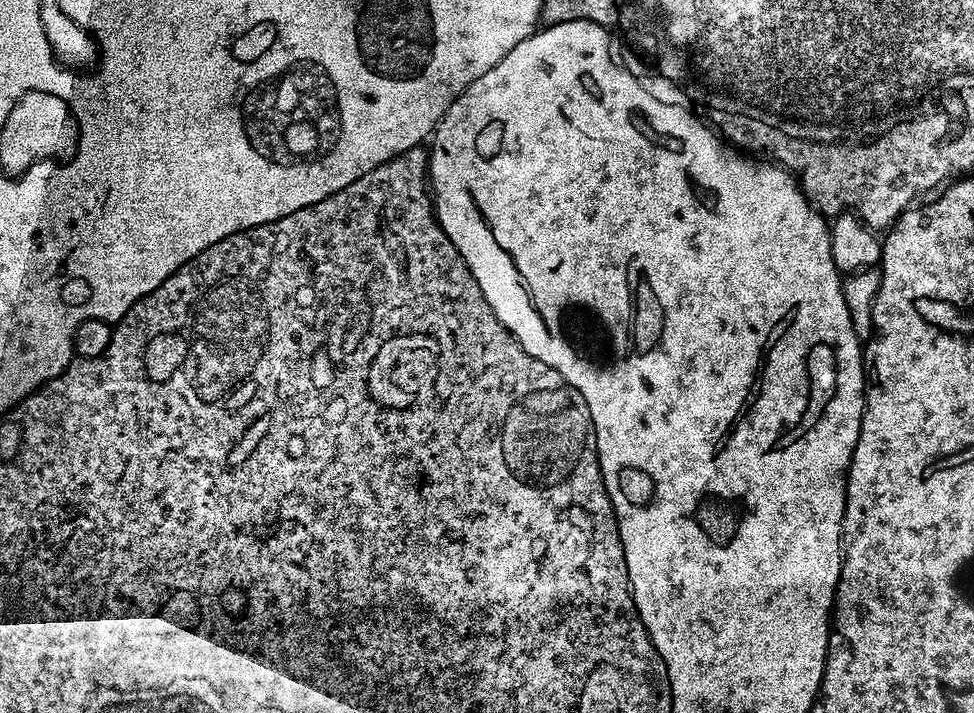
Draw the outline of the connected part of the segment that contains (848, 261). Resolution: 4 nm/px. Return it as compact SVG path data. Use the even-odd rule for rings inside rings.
M844 211L833 219L829 232L831 234L831 254L835 266L841 273L847 274L842 280L842 294L846 298L846 310L850 310L850 322L854 326L854 334L867 342L872 339L874 329L874 302L878 298L878 290L882 286L882 274L876 265L883 259L881 239L872 234L873 229L851 211ZM876 263L874 268L866 268ZM848 272L852 272L848 276Z

